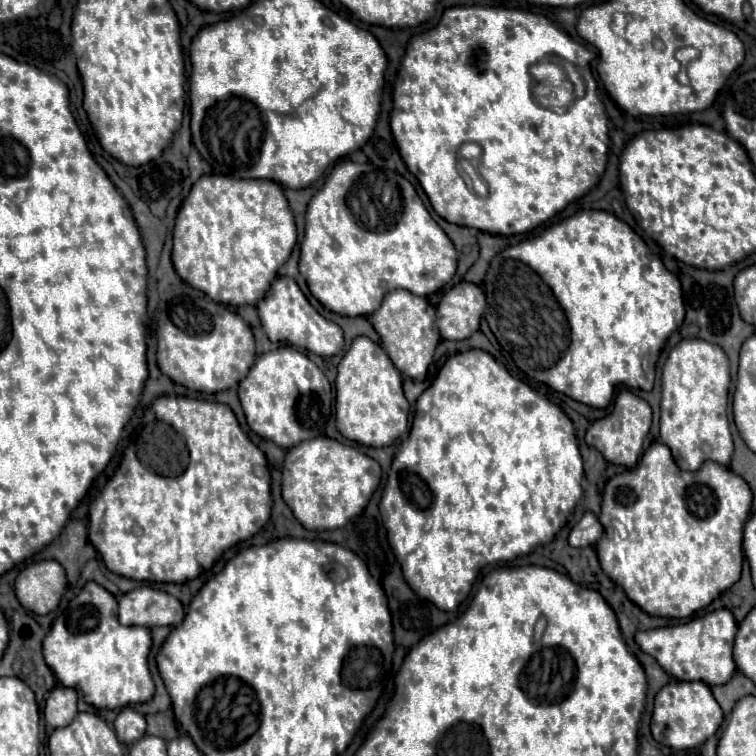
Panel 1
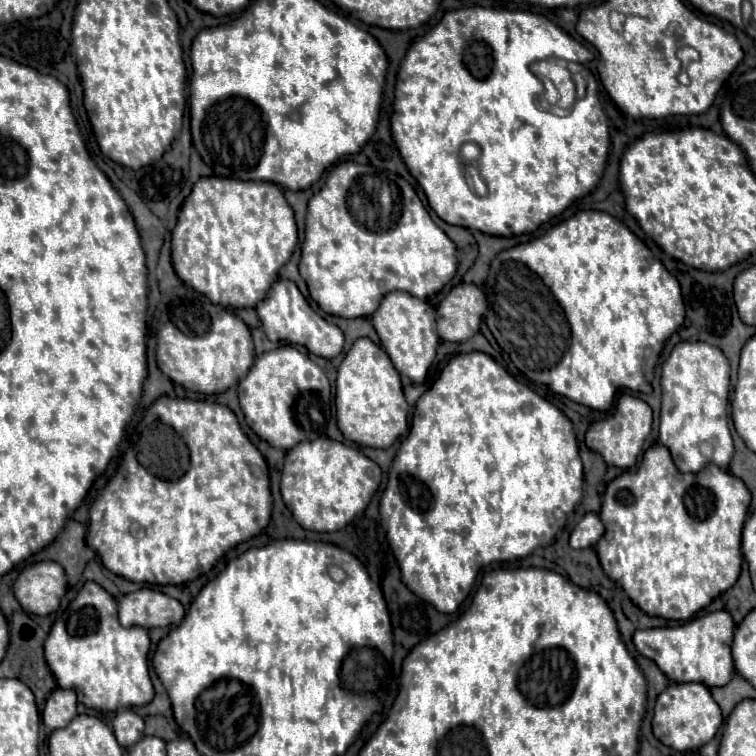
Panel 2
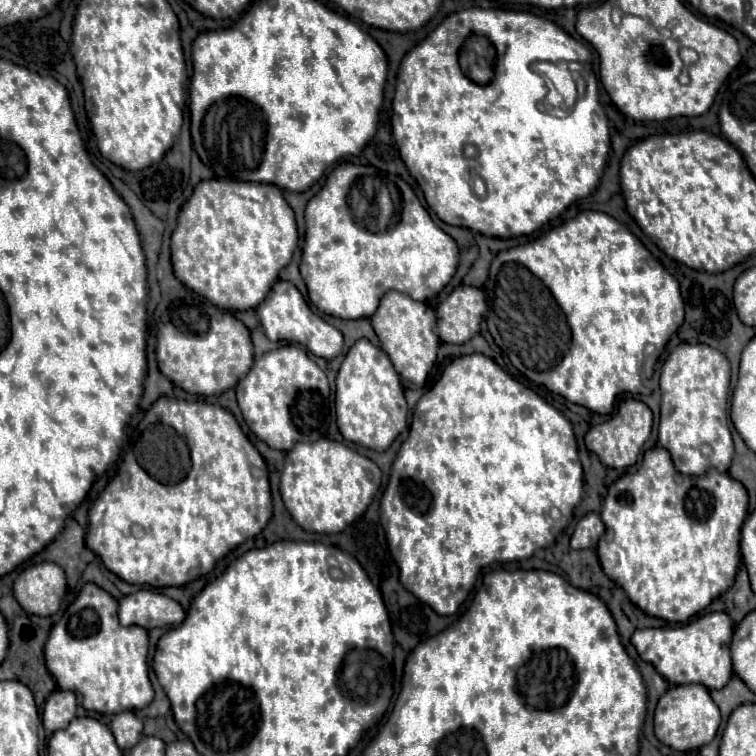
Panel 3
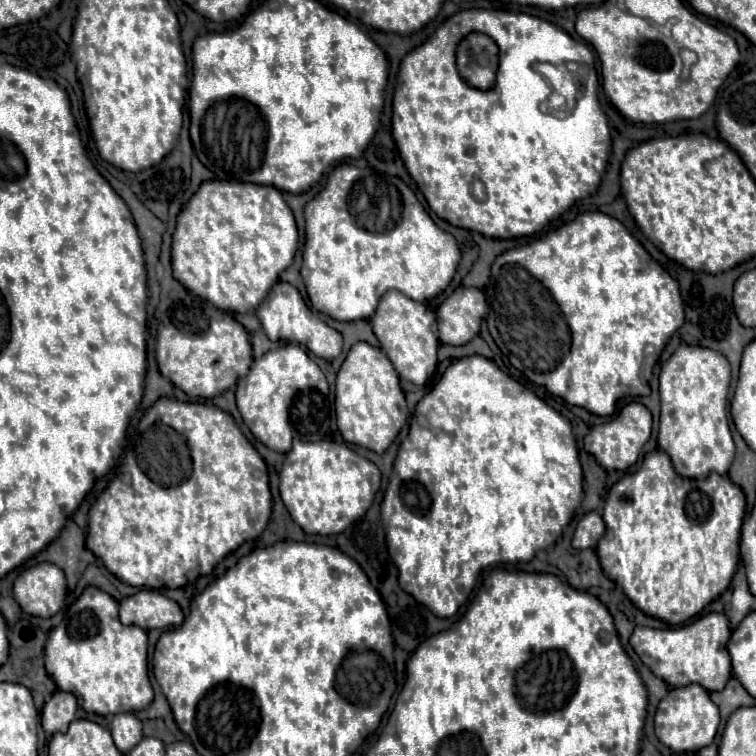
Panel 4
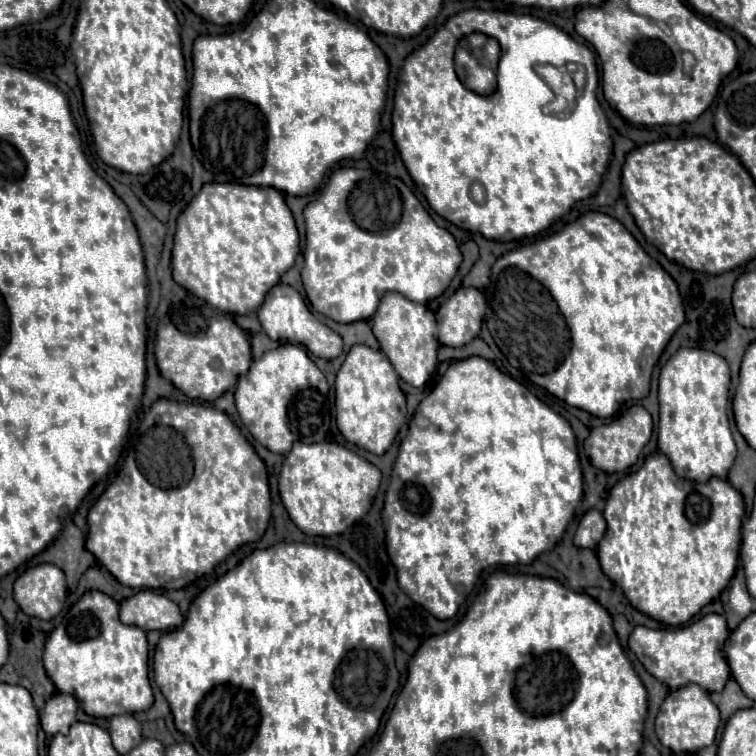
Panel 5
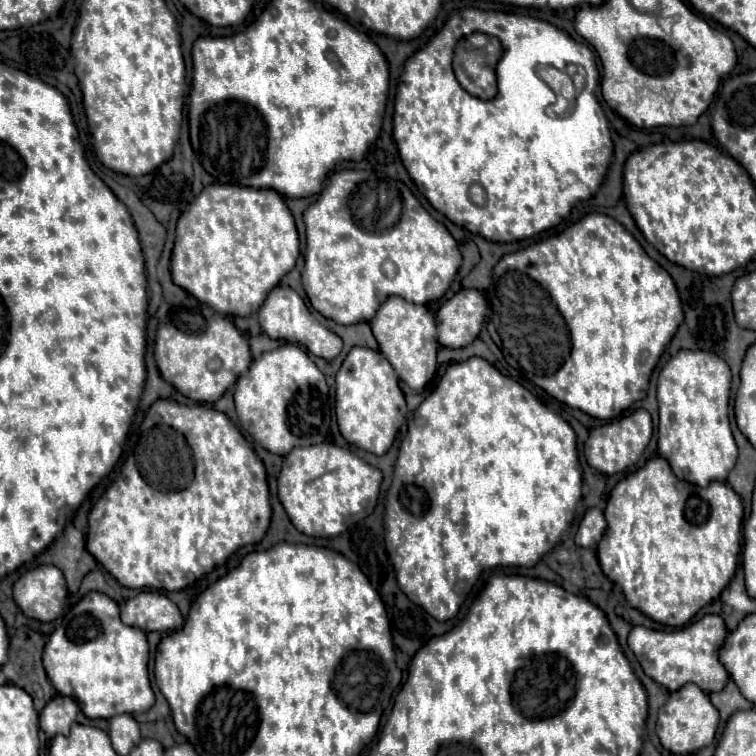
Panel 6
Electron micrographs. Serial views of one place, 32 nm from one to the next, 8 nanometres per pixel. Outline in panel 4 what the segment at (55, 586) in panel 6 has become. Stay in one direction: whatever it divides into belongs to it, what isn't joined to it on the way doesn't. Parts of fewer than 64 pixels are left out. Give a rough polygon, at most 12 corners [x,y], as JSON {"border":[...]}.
{"border":[[50,562],[24,570],[14,600],[30,616],[54,616],[66,596]]}

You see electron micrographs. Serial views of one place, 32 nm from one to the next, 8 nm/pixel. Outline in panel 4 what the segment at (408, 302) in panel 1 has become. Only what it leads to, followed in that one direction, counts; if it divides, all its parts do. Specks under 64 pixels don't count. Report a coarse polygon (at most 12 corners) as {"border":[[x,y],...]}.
{"border":[[402,292],[370,324],[400,378],[436,368],[436,314]]}

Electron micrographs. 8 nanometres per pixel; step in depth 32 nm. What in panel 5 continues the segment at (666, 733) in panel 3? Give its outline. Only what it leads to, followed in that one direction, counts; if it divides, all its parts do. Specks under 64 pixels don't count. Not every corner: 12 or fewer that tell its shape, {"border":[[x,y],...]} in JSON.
{"border":[[698,684],[672,690],[656,716],[660,742],[694,754],[714,742],[720,712]]}

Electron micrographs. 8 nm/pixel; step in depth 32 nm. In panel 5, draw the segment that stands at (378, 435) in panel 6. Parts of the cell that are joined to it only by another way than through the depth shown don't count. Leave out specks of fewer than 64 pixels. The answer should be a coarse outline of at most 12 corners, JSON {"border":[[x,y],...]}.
{"border":[[366,344],[336,374],[342,436],[384,454],[406,422],[398,376]]}

